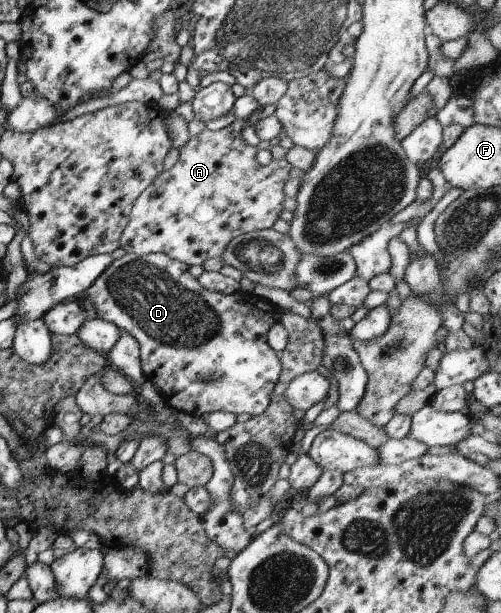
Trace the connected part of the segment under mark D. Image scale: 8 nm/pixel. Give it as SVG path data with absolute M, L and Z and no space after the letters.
M156 252L147 256L124 254L119 259L113 259L110 262L110 265L86 289L83 296L93 305L98 317L112 322L119 330L126 330L129 334L132 334L139 345L139 362L143 376L162 391L164 404L172 410L194 417L200 417L210 412L228 412L235 416L238 413L249 413L251 416L257 416L268 407L281 372L278 353L270 349L266 339L266 332L270 329L270 326L280 321L281 309L271 301L262 300L253 293L238 291L226 295L225 293L204 290L198 280L188 272L188 268L189 266L184 262L172 259L165 253Z

